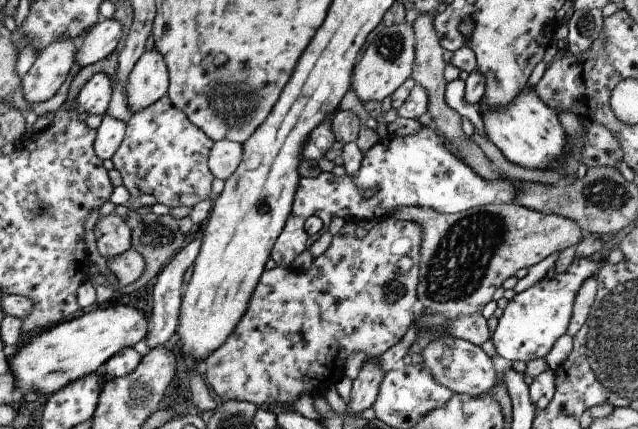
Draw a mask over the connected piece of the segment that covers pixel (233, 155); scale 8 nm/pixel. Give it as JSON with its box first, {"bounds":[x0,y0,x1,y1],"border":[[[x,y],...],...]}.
{"bounds":[208,140,243,181],"border":[[[232,140],[214,142],[209,151],[208,167],[214,177],[226,181],[236,171],[243,156],[243,144]]]}

